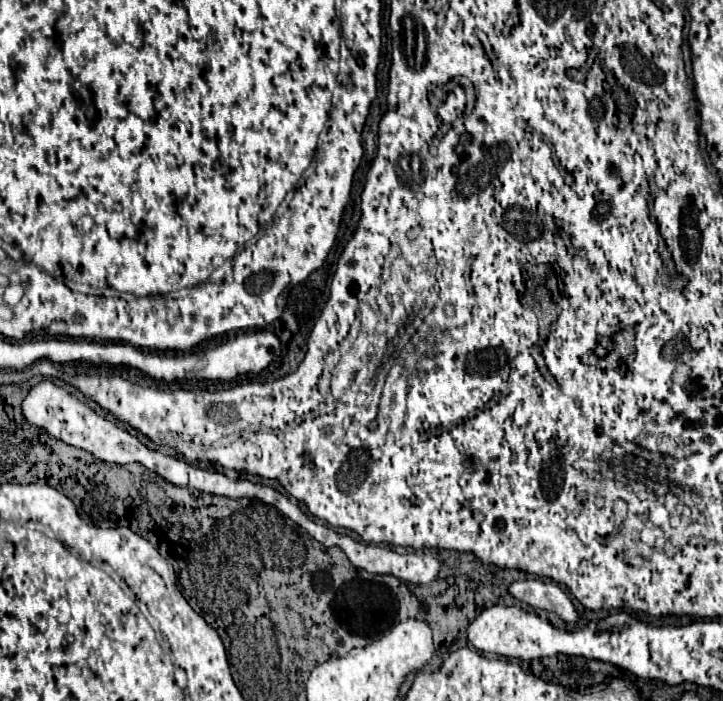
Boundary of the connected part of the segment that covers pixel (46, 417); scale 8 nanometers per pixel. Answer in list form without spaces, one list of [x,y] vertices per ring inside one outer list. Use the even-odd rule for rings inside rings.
[[[43,380],[29,390],[29,394],[25,396],[25,400],[21,404],[21,410],[29,424],[43,428],[47,434],[51,434],[53,438],[57,438],[69,446],[91,452],[95,458],[99,458],[103,462],[125,464],[125,462],[131,462],[133,450],[143,450],[139,438],[133,438],[125,428],[119,428],[117,424],[101,418],[87,404],[79,402],[75,396],[67,394],[61,386],[57,386],[49,380]]]

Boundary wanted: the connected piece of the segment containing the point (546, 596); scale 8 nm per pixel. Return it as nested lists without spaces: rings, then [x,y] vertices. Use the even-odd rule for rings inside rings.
[[[535,578],[535,580],[513,582],[509,586],[509,594],[515,600],[525,602],[533,608],[553,612],[565,624],[577,624],[579,622],[579,612],[573,606],[573,602],[567,598],[567,594],[557,584],[551,584],[549,580]]]

